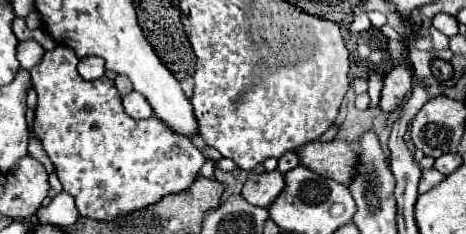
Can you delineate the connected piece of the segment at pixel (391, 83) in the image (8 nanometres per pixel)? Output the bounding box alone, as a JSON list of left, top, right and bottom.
[378,64,412,112]

